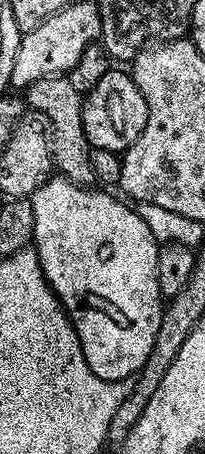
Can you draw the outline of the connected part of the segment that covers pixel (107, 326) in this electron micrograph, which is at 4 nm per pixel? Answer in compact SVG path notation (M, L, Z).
M52 176L30 195L34 208L34 249L48 285L72 319L88 367L100 378L132 378L150 362L152 352L157 349L155 340L165 312L156 279L160 246L127 201L119 202L107 189L92 189L91 185L73 182L67 176Z

